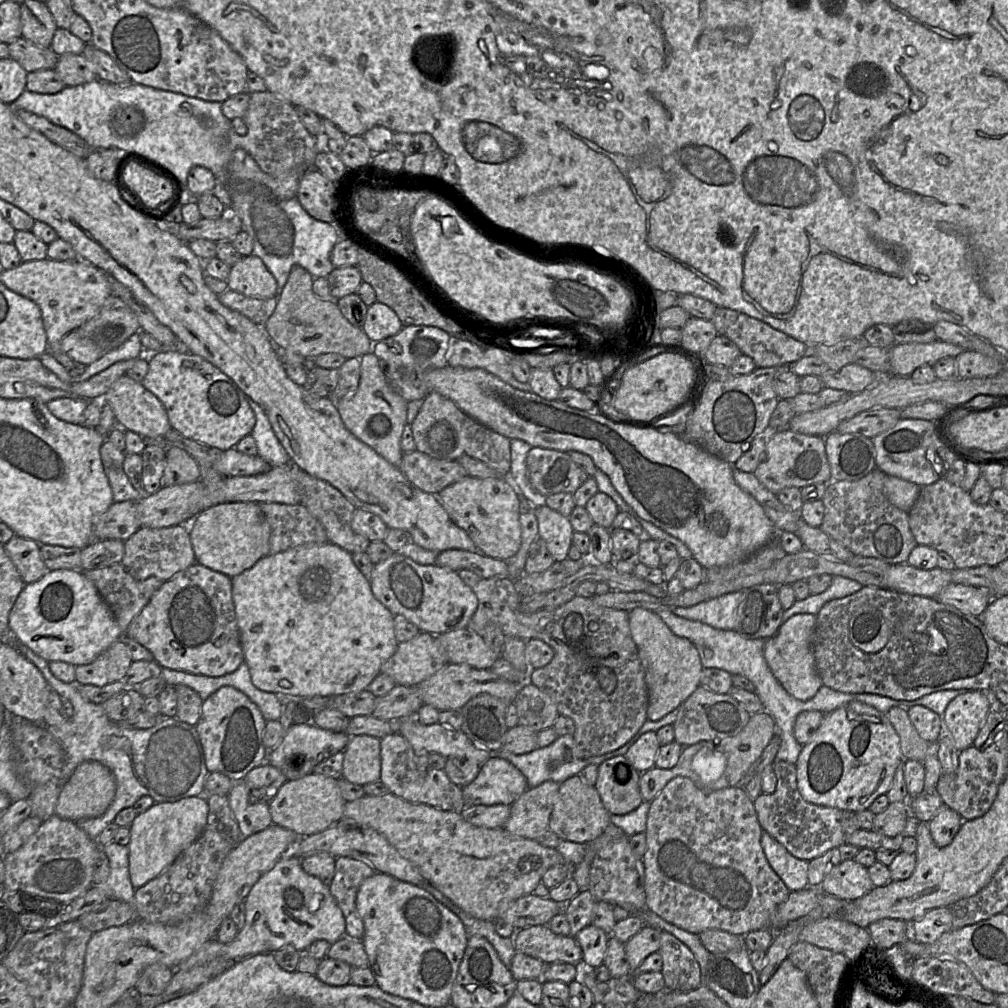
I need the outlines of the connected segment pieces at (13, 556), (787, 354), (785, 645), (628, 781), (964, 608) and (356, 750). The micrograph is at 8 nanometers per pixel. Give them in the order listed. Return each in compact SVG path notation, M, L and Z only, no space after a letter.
M14 535L4 549L24 584L38 581L48 571L40 556L40 544L35 541Z
M717 307L709 321L715 326L718 335L725 336L735 343L741 354L752 358L757 368L790 365L810 352L808 345L774 329L763 321L732 309Z
M799 613L781 624L777 632L765 640L764 658L783 688L794 698L807 701L815 696L823 685L812 652L812 635L816 615Z
M615 756L603 761L598 766L598 774L594 787L610 814L627 814L635 810L643 801L639 789L640 774L625 756Z
M950 583L937 595L936 600L958 610L979 617L993 597L987 587Z
M370 735L351 736L343 757L341 777L361 786L380 780L380 739Z

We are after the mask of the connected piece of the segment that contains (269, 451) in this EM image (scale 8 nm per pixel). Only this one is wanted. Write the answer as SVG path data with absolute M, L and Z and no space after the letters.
M246 396L254 415L255 426L250 434L257 446L257 455L271 467L285 465L290 458L276 437L265 411Z

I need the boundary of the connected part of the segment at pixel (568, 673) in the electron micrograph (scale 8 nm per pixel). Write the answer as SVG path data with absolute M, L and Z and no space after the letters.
M470 570L457 571L460 578L475 593L477 609L467 628L481 637L489 623L496 624L504 636L525 641L539 639L554 651L553 659L544 667L531 671L529 683L548 694L557 706L559 715L570 717L575 724L572 757L585 759L614 751L628 742L647 720L648 689L645 671L637 646L629 628L628 612L598 605L592 598L574 596L570 601L548 611L541 609L525 614L519 610L521 597L514 588L514 581L508 577L482 578Z

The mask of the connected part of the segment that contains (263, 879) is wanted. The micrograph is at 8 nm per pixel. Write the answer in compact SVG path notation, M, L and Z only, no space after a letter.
M286 854L259 878L244 899L245 925L232 942L222 944L211 939L177 967L170 969L173 972L186 971L218 957L240 961L258 954L274 953L285 946L301 951L314 941L326 940L332 945L345 936L345 918L328 886L304 872L300 861L301 858Z

